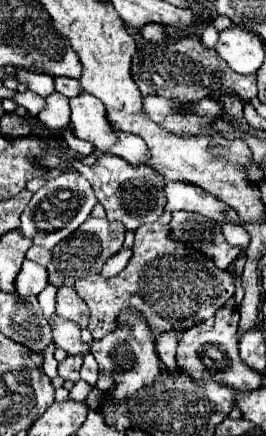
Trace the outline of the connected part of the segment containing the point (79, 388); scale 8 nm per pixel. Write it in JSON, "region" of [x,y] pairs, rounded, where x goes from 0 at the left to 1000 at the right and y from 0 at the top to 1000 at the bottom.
{"region":[[[293,872],[278,881],[278,890],[263,894],[263,913],[278,913],[278,917],[323,917],[331,899],[338,899],[338,881],[316,876],[316,872]]]}

